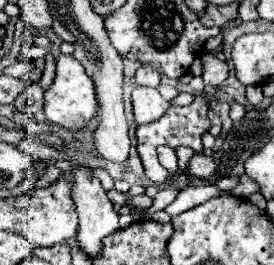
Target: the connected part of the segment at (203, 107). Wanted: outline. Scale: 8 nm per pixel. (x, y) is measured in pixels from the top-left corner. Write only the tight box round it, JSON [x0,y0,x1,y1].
[137,94,211,186]

